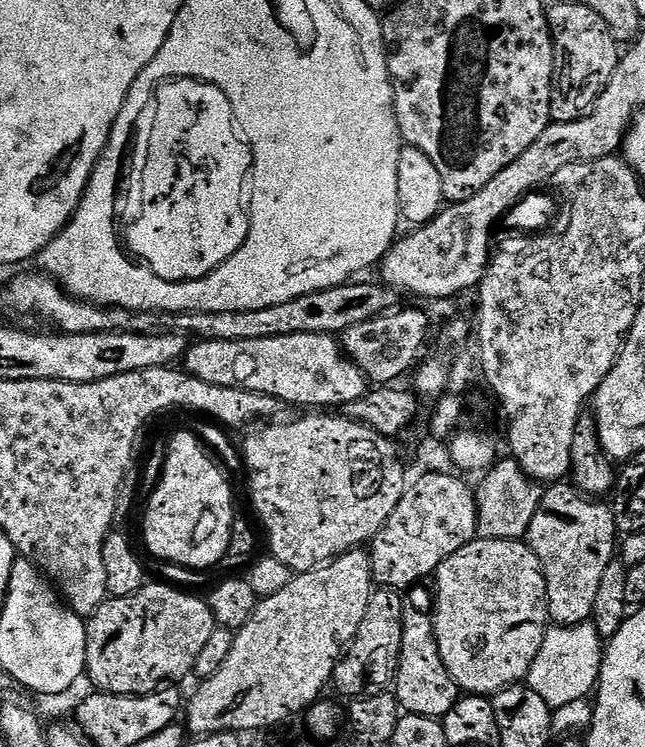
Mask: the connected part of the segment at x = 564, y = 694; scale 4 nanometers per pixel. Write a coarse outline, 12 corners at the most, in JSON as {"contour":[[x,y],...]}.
{"contour":[[585,622],[534,672],[553,710],[591,697],[600,683],[602,639]]}

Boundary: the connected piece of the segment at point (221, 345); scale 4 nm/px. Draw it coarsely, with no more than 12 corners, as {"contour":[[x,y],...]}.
{"contour":[[326,334],[201,340],[202,382],[340,410],[368,377]]}

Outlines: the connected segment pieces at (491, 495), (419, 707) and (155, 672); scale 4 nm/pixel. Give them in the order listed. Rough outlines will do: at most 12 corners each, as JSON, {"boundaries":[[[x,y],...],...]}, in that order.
{"boundaries":[[[511,458],[475,489],[485,540],[524,540],[542,488]],[[404,609],[394,695],[405,713],[443,718],[462,693],[431,615]],[[145,583],[87,621],[87,679],[151,696],[193,675],[207,599]]]}

